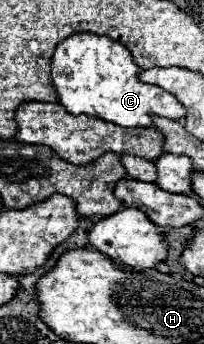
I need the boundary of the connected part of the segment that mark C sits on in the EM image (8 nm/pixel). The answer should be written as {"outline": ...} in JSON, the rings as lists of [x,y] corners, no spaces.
{"outline":[[[75,33],[57,45],[51,57],[51,79],[59,103],[73,115],[85,113],[121,127],[151,127],[151,115],[181,119],[185,107],[165,89],[139,81],[139,67],[119,41],[93,33]]]}

